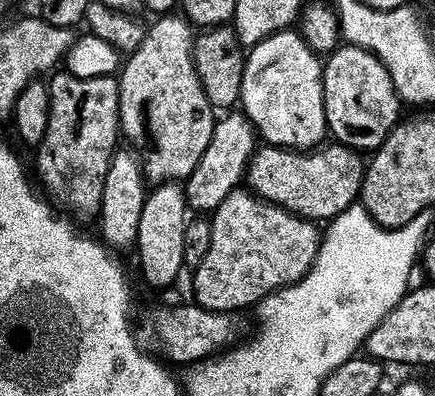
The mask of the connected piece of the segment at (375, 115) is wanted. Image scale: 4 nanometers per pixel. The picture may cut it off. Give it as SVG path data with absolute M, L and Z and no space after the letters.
M343 43L326 58L323 66L323 102L327 112L327 127L334 140L344 145L350 145L356 151L374 151L386 139L386 135L400 120L401 102L393 87L393 79L382 61L374 52L360 48L358 45Z

